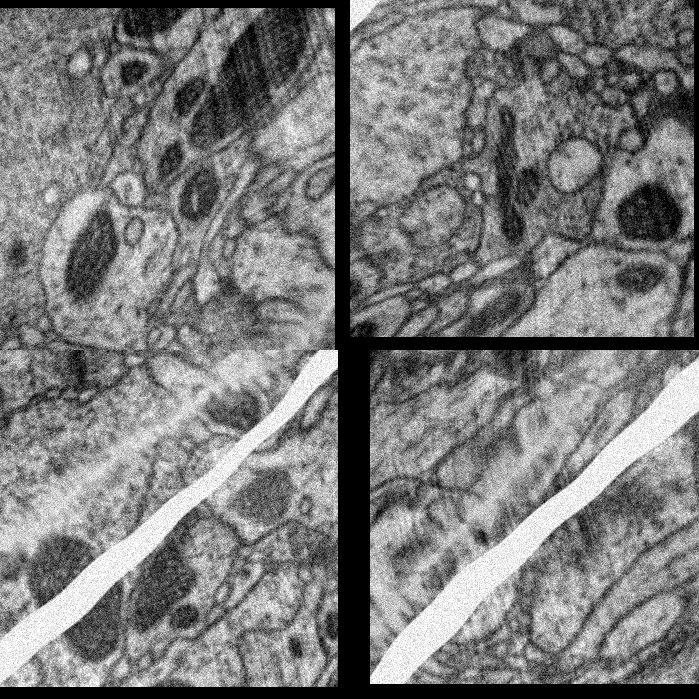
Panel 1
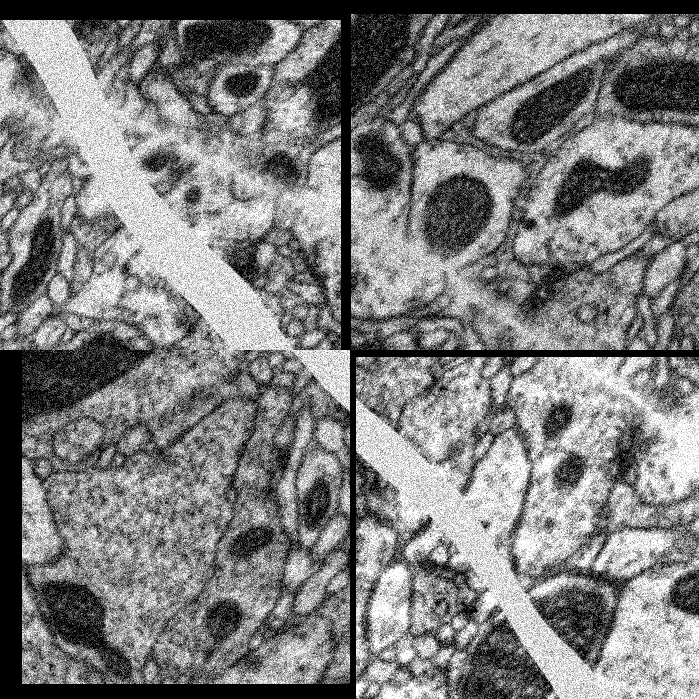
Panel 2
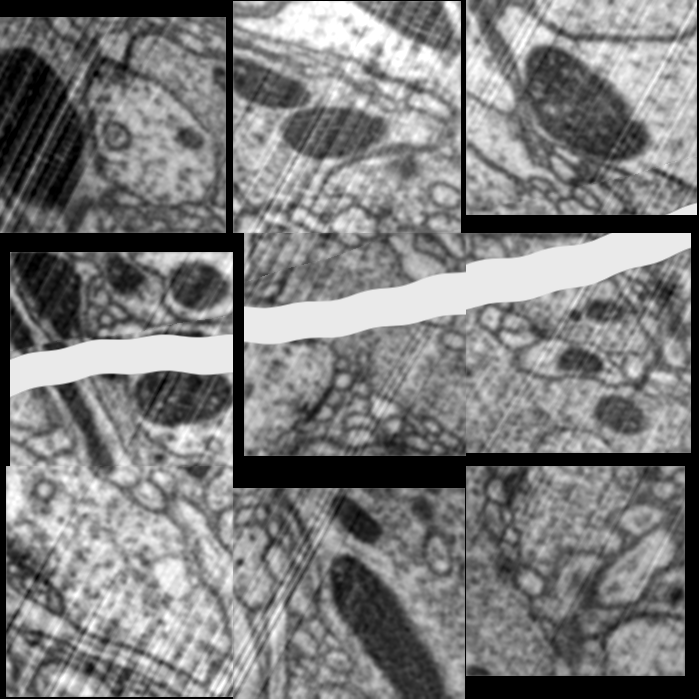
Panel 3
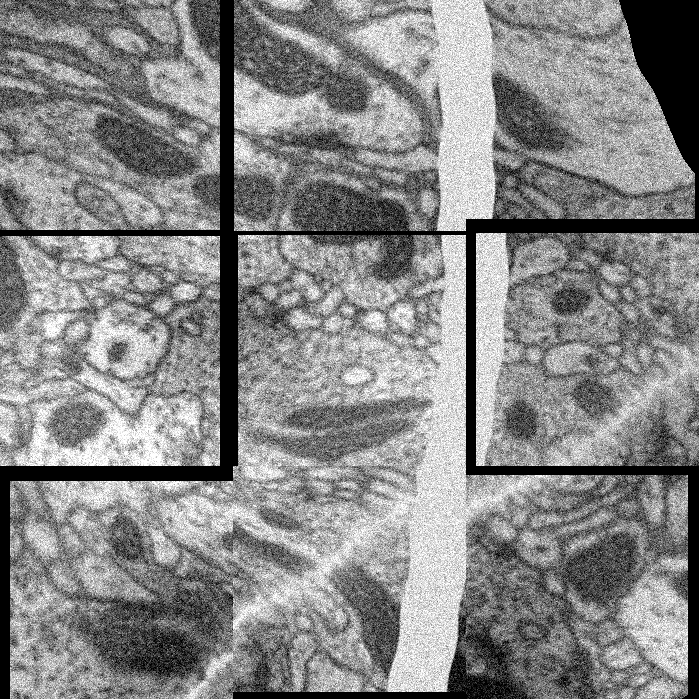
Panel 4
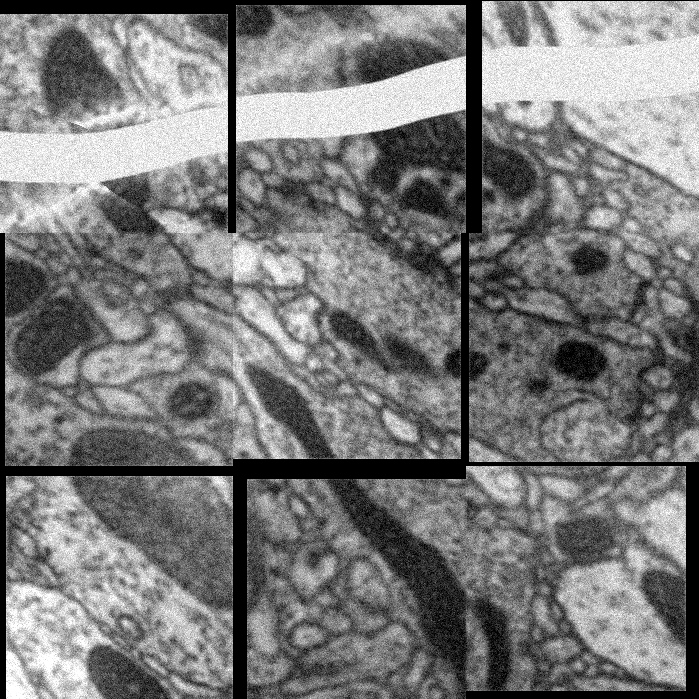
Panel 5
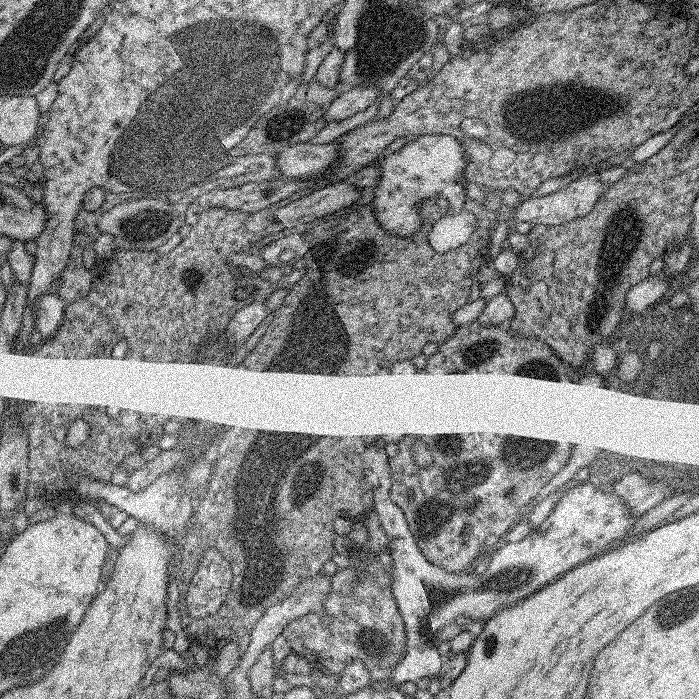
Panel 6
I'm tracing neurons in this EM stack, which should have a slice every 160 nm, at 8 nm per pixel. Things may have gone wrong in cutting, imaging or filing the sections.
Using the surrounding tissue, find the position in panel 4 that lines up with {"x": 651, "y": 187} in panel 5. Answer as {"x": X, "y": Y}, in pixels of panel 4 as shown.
{"x": 583, "y": 190}

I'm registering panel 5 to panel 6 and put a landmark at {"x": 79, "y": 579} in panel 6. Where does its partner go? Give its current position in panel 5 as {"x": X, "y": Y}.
{"x": 598, "y": 572}

